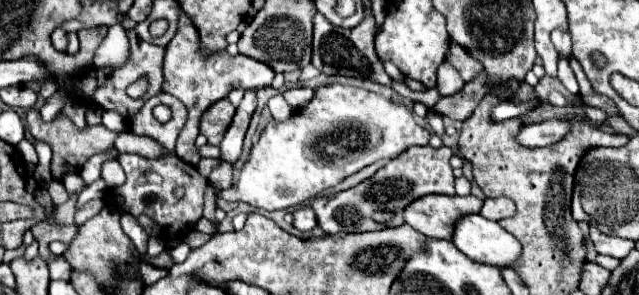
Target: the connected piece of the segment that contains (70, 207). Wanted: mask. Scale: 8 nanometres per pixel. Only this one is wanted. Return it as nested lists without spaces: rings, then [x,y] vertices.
[[[68,194],[68,202],[56,206],[56,214],[54,214],[52,222],[60,224],[60,226],[72,226],[74,212],[76,212],[76,200],[78,200],[78,194]]]

